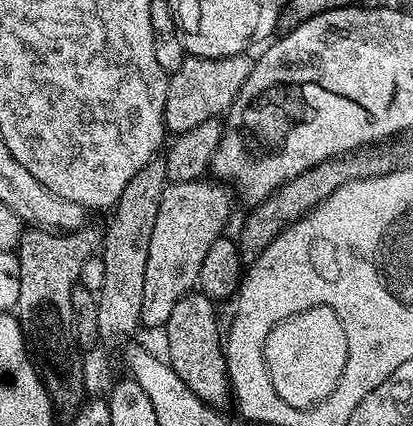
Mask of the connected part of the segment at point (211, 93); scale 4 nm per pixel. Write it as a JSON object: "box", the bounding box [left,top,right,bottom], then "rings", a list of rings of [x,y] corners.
{"box":[163,55,255,134],"rings":[[[250,55],[226,56],[225,58],[201,58],[188,56],[181,62],[181,70],[170,73],[165,98],[163,122],[166,131],[178,134],[201,126],[201,122],[222,117],[237,98],[241,86],[249,82],[255,60]]]}

